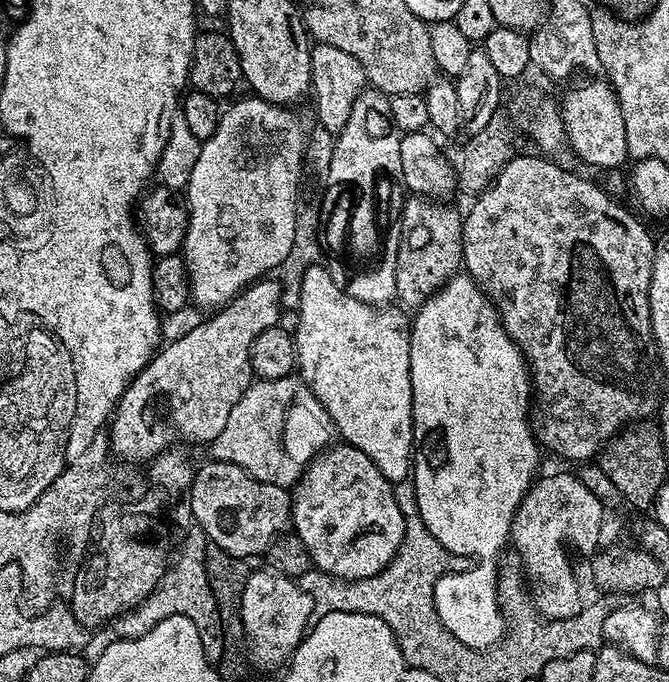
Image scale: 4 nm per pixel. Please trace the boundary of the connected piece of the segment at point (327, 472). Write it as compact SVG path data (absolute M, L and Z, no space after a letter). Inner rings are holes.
M347 442L338 444L321 451L300 475L291 493L291 527L294 535L302 538L313 565L319 571L337 580L361 580L378 574L392 561L404 537L404 519L402 510L398 510L398 502L394 502L393 481L386 479L382 470L378 470L362 450Z

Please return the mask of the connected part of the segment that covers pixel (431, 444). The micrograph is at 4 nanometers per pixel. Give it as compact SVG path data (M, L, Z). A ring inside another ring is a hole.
M457 274L452 277L447 284L444 284L433 296L425 301L423 305L415 309L414 319L410 324L410 386L413 388L413 442L414 442L414 467L410 473L411 482L416 487L416 497L418 498L418 510L422 522L426 526L426 530L430 530L430 534L434 534L434 538L438 538L438 542L444 549L447 550L453 557L455 556L473 556L476 560L492 560L500 551L505 547L506 549L510 544L510 537L512 535L512 519L516 513L516 507L522 502L522 498L527 494L529 488L532 487L534 481L537 479L538 471L536 467L540 464L540 452L538 447L537 437L534 435L534 424L530 419L528 420L528 395L533 395L534 389L530 383L530 373L528 365L525 361L523 352L517 348L512 339L508 337L508 331L504 328L504 323L500 320L500 312L496 309L491 298L487 292L467 274Z

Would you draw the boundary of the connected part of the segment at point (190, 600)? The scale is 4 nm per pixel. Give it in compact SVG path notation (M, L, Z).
M192 536L189 543L183 545L184 557L171 565L171 569L176 571L176 584L162 584L162 589L155 598L149 599L147 605L123 612L111 621L110 628L117 639L133 640L148 634L168 617L185 616L194 622L194 630L200 628L203 632L203 644L224 651L224 623L220 621L218 606L214 602L212 583L206 578L206 566L200 562L200 547L193 545L195 540L196 536Z

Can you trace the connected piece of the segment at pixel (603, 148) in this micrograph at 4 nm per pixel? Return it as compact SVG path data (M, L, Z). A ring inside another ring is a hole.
M605 81L590 82L570 91L560 102L569 147L583 160L603 170L620 168L629 159L625 116L611 85Z

